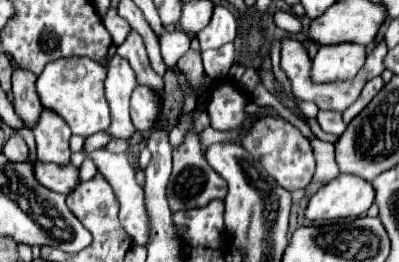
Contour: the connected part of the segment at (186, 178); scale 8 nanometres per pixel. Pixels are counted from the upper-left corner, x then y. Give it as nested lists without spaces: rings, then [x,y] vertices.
[[[186,135],[186,141],[174,149],[174,169],[170,175],[170,183],[166,187],[166,199],[170,203],[170,211],[188,211],[190,207],[202,207],[214,199],[226,197],[226,181],[208,165],[208,161],[200,153],[198,135]]]

